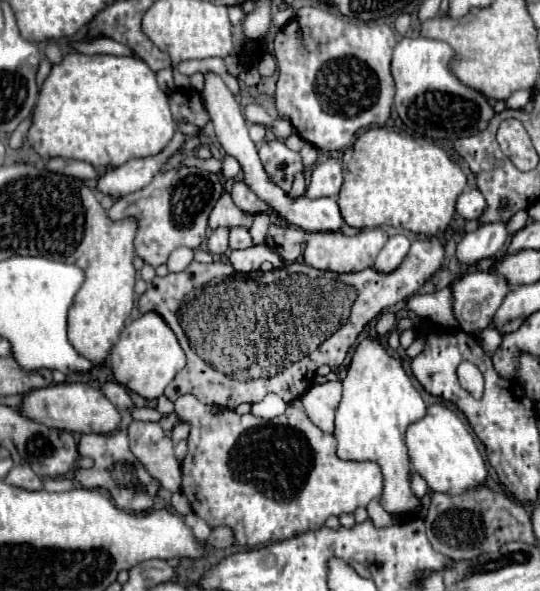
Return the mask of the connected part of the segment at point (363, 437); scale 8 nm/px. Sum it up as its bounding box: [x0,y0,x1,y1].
[335,339,427,517]

